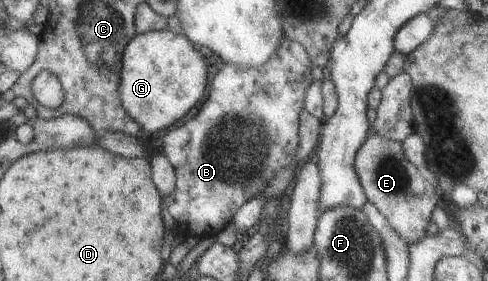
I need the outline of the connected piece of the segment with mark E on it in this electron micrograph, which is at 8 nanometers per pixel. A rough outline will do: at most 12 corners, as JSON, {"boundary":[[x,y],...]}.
{"boundary":[[371,132],[354,169],[368,202],[409,246],[439,190],[402,142]]}

